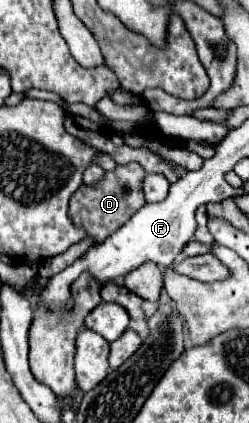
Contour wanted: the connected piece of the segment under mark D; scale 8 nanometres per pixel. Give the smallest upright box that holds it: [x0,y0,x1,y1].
[70,163,146,241]

